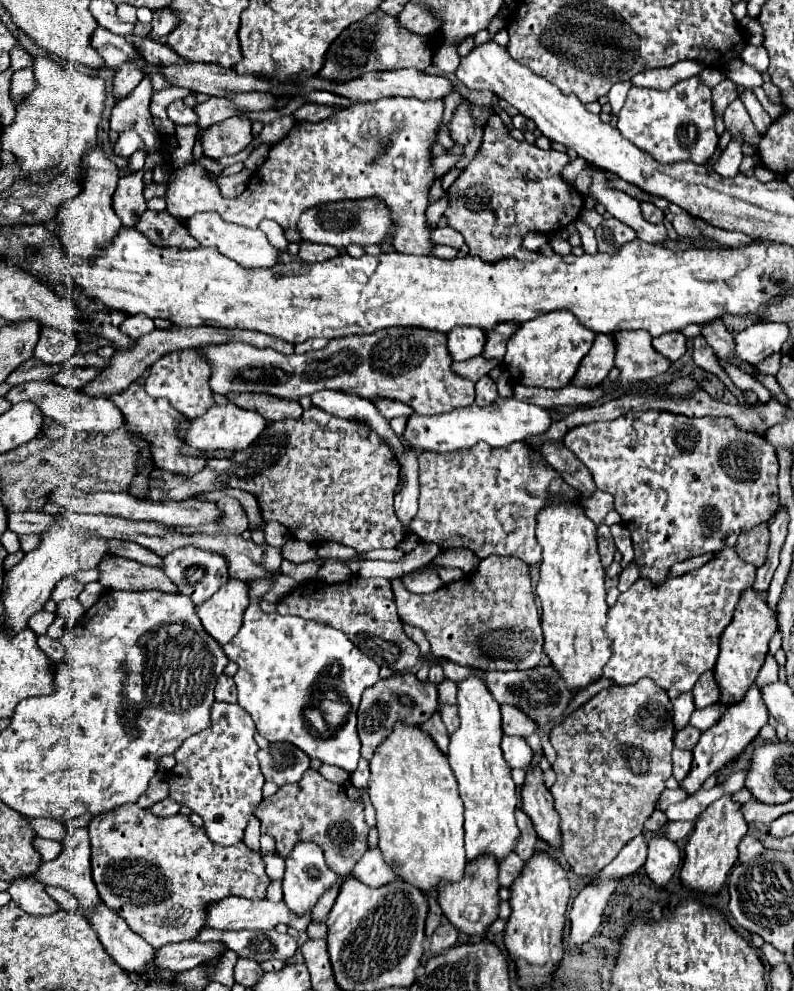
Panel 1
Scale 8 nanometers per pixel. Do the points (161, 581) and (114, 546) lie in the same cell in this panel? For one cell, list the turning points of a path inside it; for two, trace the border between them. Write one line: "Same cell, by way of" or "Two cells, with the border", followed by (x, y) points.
Two cells, with the border (110, 553), (115, 554), (117, 557), (124, 557), (125, 559), (137, 561), (137, 563), (142, 563), (143, 565), (148, 565), (151, 567), (162, 567)

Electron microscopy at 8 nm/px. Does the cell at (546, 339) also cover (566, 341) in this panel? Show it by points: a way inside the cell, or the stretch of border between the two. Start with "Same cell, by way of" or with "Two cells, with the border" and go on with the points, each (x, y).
Same cell, by way of (565, 336)

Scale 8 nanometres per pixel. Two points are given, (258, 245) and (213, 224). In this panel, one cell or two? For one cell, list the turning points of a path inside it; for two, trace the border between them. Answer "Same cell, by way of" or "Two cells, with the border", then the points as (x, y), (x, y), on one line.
Same cell, by way of (236, 233)

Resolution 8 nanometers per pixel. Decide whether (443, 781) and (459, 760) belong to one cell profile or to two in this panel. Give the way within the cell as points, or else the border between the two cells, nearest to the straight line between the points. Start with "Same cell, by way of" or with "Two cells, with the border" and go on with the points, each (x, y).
Two cells, with the border (446, 754), (450, 768), (453, 770), (455, 779), (457, 780), (459, 797), (461, 797), (462, 804), (464, 805), (464, 848), (466, 851), (466, 858)

